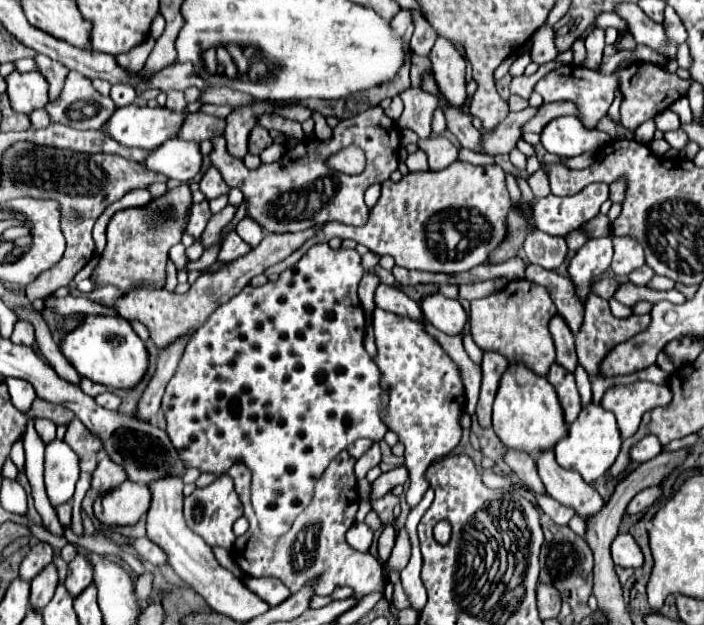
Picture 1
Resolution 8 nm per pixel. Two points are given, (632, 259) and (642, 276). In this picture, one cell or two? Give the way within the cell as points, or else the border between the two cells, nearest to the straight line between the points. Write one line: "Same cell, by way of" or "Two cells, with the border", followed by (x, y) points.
Two cells, with the border (627, 279), (629, 273), (632, 273), (633, 271), (635, 271), (635, 269), (640, 269), (643, 265), (646, 264)

